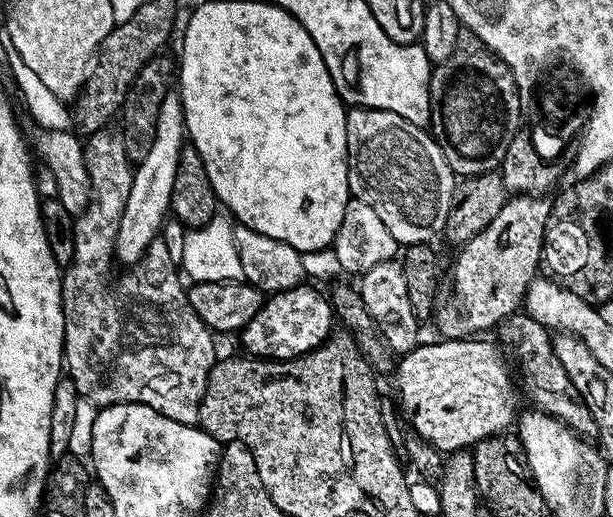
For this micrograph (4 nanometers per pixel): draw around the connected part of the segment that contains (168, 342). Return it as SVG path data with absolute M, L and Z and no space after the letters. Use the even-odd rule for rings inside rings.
M111 132L90 135L83 147L84 164L87 165L91 185L91 201L83 213L75 218L73 256L61 274L61 313L65 316L65 374L73 380L80 399L87 399L96 408L136 402L169 416L169 420L194 426L199 421L199 405L207 377L217 361L215 342L211 339L214 337L187 303L184 279L176 263L169 260L169 252L165 252L162 240L152 242L143 258L134 266L124 269L124 274L111 286L115 233L125 208L125 200L129 200L133 163L127 158L122 137L118 133L107 133Z

